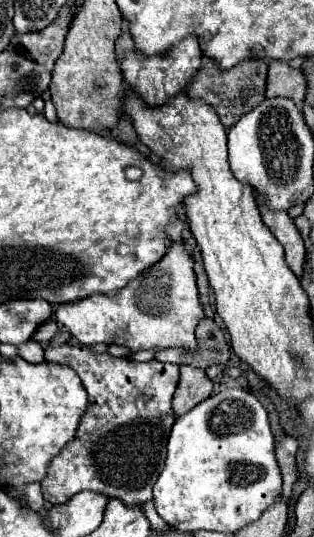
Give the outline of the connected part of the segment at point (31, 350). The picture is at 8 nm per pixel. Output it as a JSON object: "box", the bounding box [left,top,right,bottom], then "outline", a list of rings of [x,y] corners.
{"box":[18,341,44,365],"outline":[[[26,341],[24,345],[18,345],[18,351],[20,351],[20,357],[32,365],[44,361],[44,351],[42,351],[40,343],[36,343],[36,341]]]}

